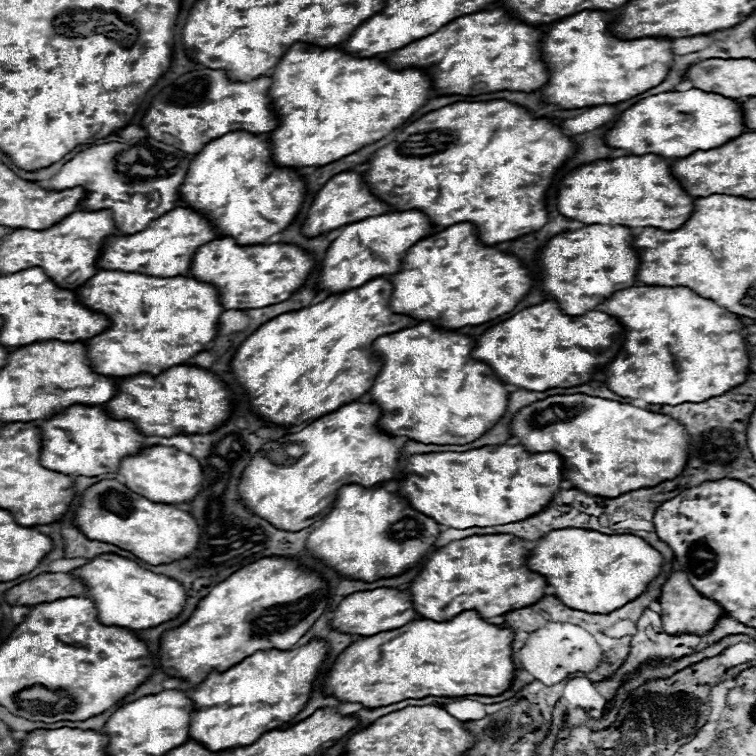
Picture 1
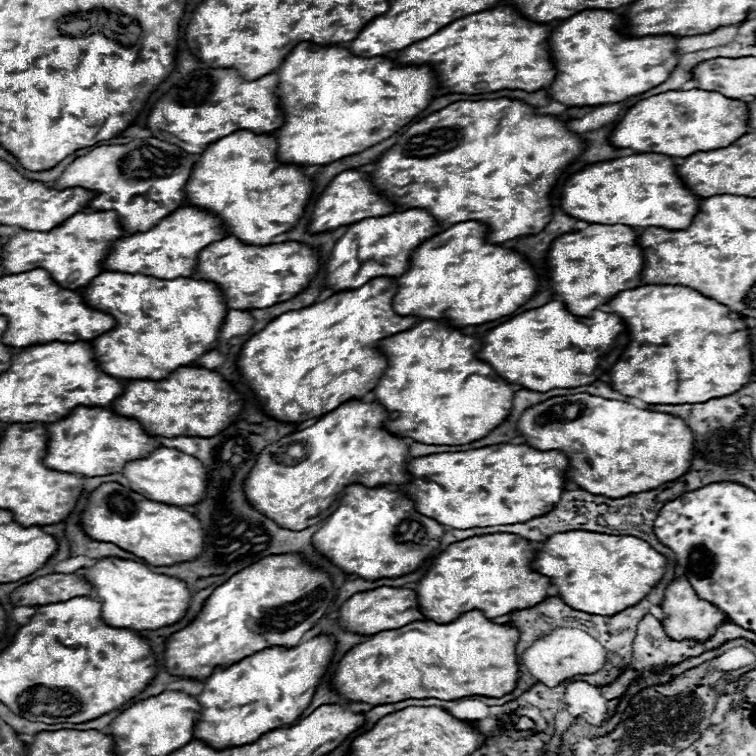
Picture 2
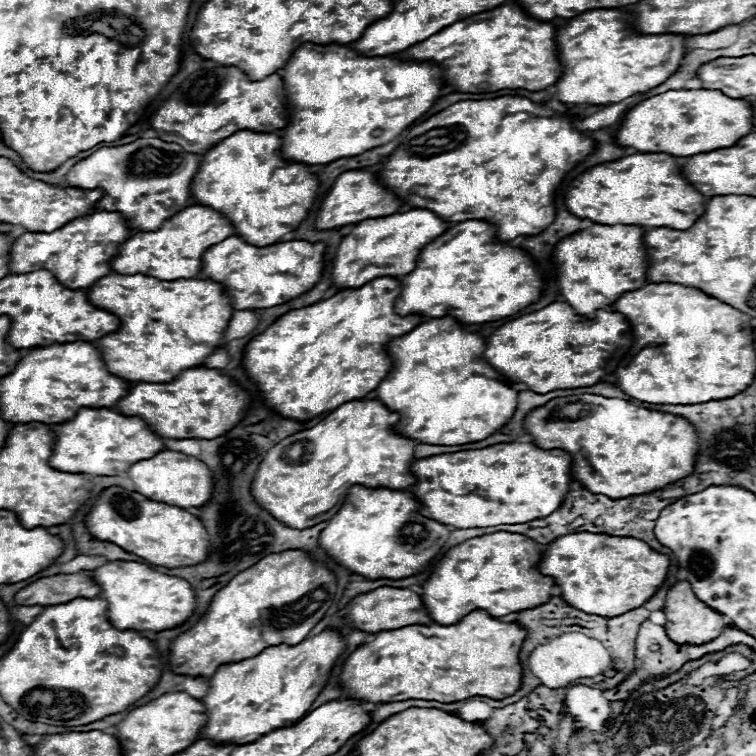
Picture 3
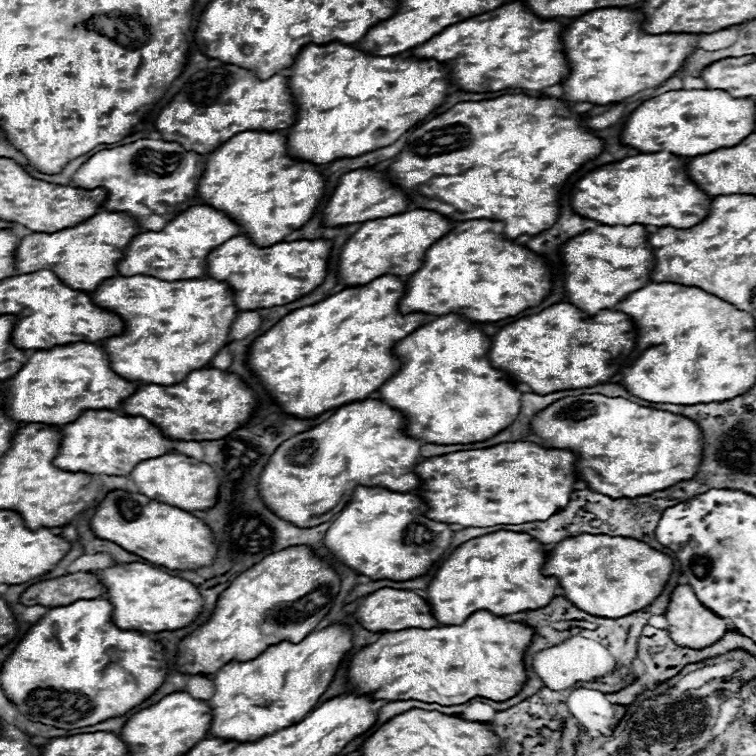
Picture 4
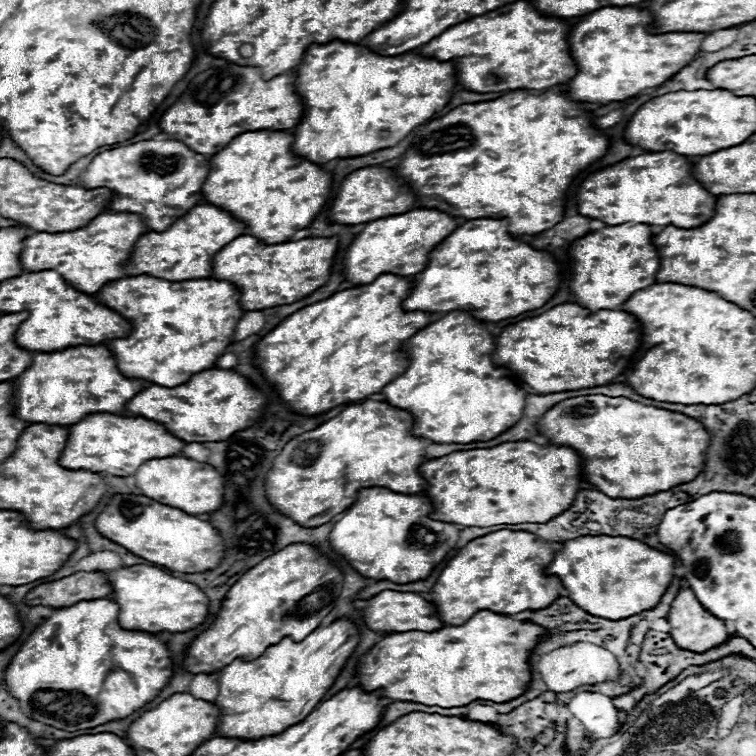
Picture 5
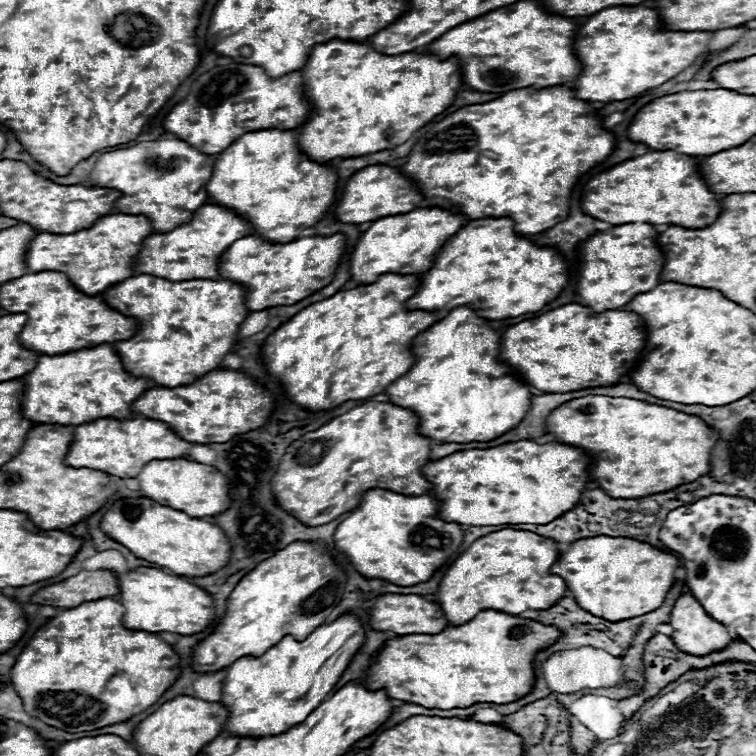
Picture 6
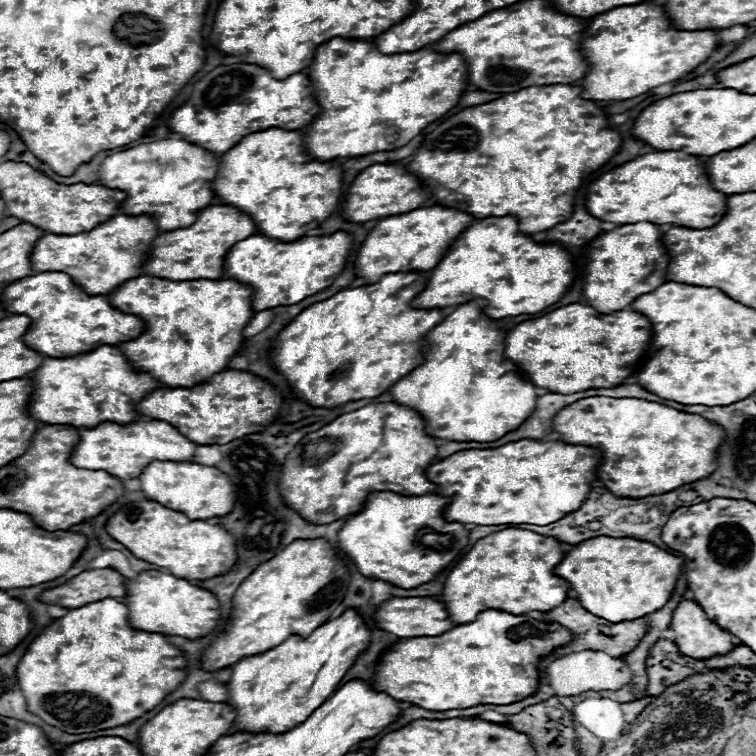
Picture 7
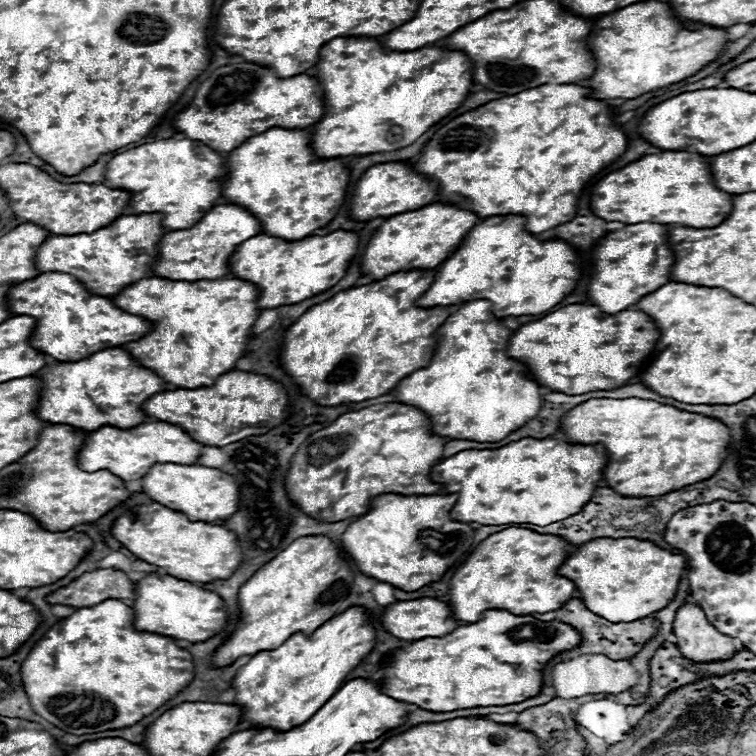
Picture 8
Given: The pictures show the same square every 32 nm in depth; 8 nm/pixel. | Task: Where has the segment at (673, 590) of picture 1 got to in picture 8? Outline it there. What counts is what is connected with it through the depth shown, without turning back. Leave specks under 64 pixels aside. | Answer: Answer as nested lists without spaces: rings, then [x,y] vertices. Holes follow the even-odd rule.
[[[684,604],[676,618],[674,618],[674,634],[678,638],[678,650],[682,654],[686,654],[686,658],[694,660],[694,662],[720,662],[722,658],[732,658],[736,654],[736,650],[740,648],[740,642],[730,638],[730,636],[722,636],[708,620],[706,614],[702,612],[700,606],[692,606],[692,604]]]

